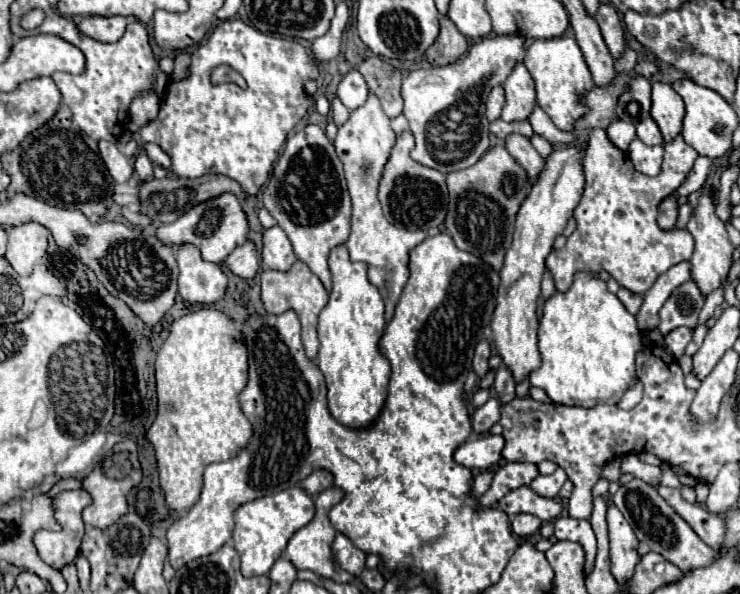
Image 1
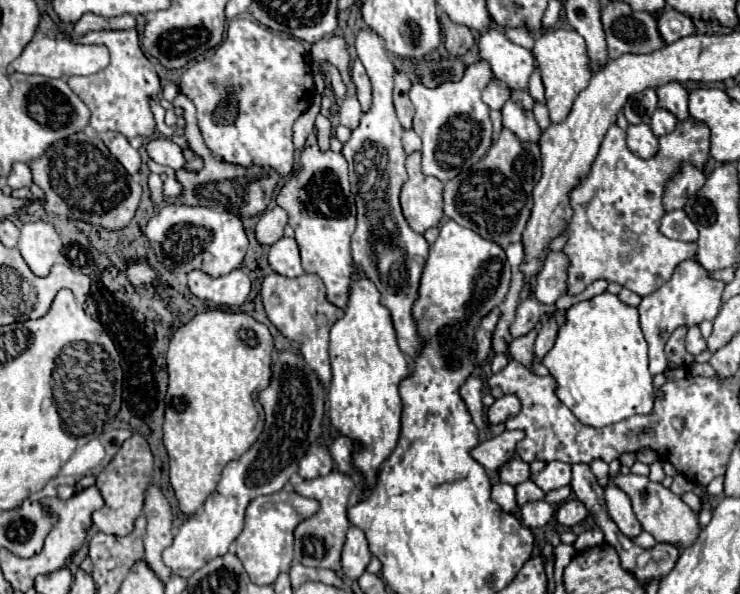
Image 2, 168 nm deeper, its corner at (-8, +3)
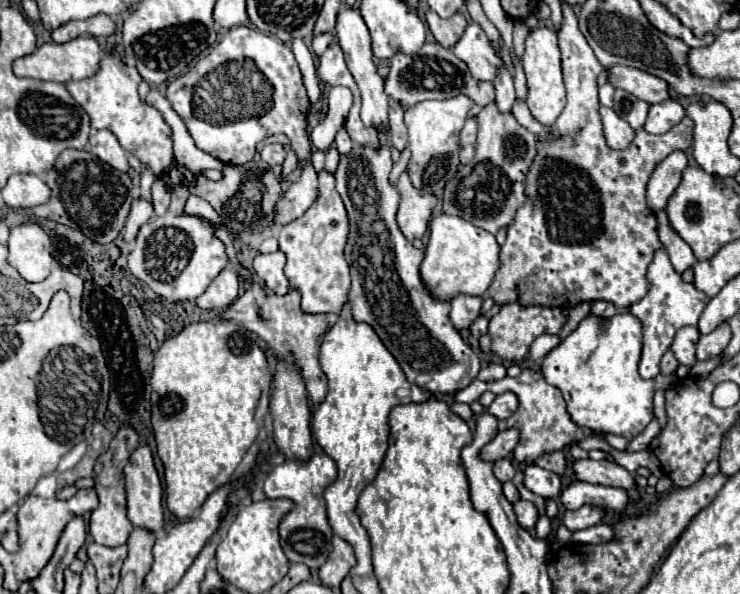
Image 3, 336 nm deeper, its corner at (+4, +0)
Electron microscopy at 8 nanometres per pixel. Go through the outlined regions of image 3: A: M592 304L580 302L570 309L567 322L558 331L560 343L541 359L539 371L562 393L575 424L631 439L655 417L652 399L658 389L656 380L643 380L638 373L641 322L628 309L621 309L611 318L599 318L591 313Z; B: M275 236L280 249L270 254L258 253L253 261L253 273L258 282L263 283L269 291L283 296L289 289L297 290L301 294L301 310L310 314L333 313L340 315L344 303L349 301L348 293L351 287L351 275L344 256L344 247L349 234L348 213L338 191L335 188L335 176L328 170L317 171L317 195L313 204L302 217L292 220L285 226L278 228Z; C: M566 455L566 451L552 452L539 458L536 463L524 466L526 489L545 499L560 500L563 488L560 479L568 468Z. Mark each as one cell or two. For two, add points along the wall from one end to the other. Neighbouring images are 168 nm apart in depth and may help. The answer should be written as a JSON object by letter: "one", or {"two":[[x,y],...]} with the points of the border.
{"A":{"two":[[590,313],[575,326],[561,339]]},"B":{"two":[[279,250],[286,258],[283,272],[287,277],[289,288]]},"C":{"two":[[535,463],[553,471],[560,478]]}}

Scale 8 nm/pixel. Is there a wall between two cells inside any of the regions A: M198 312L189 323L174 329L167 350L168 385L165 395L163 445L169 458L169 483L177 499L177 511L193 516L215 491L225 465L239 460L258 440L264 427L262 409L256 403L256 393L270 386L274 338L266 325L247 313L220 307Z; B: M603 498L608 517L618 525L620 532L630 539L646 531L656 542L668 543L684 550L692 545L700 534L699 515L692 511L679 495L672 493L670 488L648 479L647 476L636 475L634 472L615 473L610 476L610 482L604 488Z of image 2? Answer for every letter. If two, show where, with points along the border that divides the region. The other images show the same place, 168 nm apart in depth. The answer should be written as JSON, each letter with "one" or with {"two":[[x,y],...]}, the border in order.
{"A":"one","B":{"two":[[610,481],[627,494],[635,517],[643,530]]}}

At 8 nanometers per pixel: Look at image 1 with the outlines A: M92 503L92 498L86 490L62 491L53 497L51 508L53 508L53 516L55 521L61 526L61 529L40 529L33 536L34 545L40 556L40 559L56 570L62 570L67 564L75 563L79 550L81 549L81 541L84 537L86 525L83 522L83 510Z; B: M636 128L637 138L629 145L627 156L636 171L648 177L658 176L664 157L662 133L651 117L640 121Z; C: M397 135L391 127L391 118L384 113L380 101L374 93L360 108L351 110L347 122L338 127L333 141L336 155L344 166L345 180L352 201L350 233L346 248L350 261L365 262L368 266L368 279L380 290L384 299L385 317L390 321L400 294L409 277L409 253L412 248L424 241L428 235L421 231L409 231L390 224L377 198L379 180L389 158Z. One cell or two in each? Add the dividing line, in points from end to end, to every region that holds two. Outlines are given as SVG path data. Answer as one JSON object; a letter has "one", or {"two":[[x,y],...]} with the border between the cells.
{"A":"one","B":{"two":[[637,136],[648,145],[662,145]]},"C":"one"}

